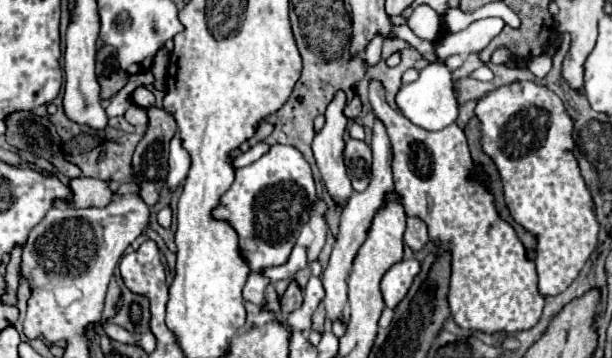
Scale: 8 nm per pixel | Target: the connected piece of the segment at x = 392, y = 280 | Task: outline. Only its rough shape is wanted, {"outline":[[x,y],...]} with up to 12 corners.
{"outline":[[416,259],[396,263],[380,283],[386,307],[398,307],[420,273]]}

